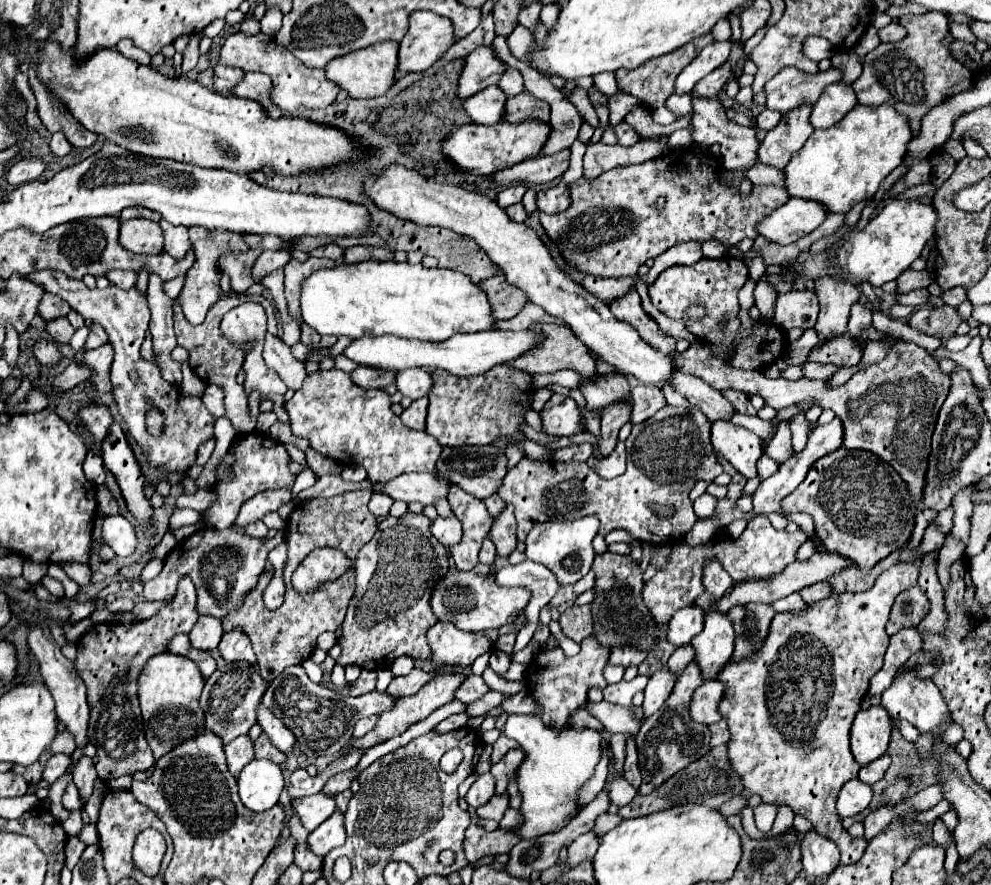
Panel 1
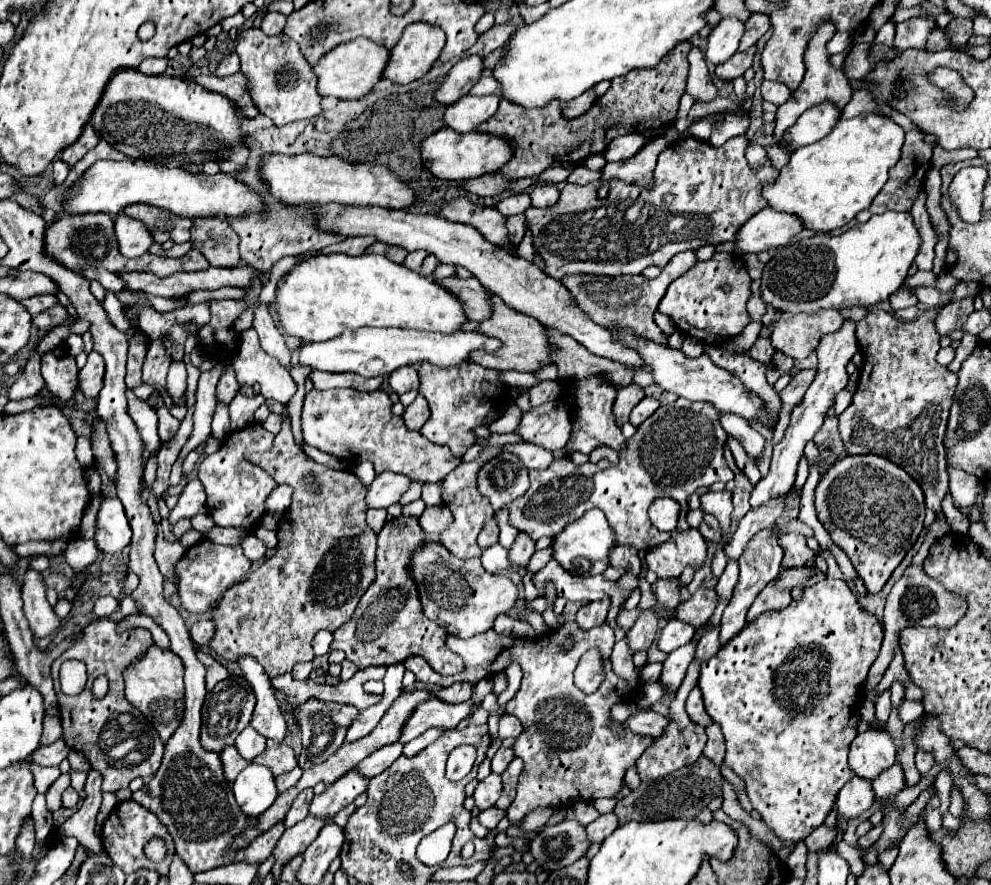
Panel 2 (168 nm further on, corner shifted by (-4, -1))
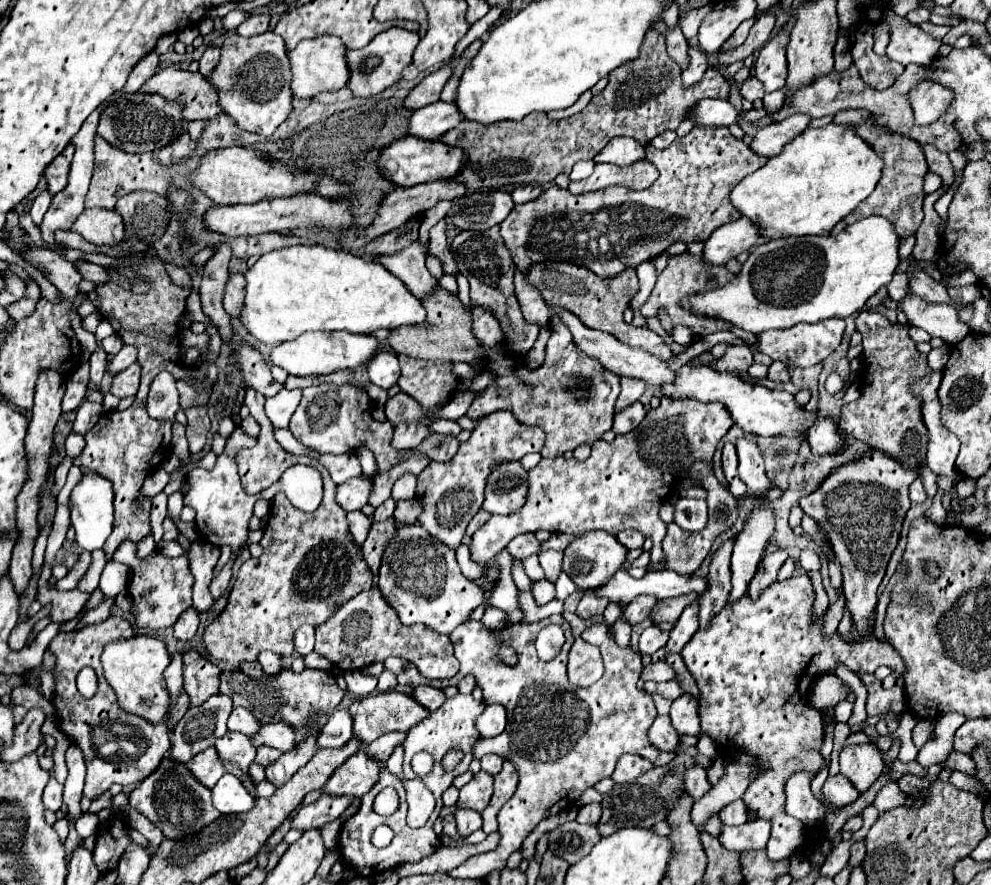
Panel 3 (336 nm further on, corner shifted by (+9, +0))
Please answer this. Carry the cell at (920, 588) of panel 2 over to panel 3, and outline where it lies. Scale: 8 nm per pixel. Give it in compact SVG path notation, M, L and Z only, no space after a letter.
M825 674L815 678L811 690L809 690L809 702L813 706L821 708L833 708L835 704L843 702L847 694L851 694L851 688L837 676L837 674Z

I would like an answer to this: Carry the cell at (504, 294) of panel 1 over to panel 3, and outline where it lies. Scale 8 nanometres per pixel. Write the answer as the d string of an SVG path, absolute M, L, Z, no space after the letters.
M413 242L401 254L381 256L379 262L395 274L419 300L431 296L431 292L439 286L439 282L425 268L425 246Z

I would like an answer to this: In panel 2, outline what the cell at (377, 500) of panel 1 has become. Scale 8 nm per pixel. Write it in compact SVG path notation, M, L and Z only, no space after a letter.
M368 509L366 523L374 533L378 533L384 527L384 521L386 521L386 509Z

